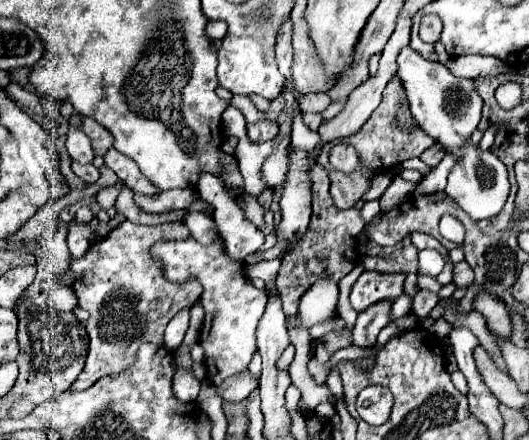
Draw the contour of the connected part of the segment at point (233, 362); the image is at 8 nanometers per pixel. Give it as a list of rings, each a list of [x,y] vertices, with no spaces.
[[[188,236],[184,240],[162,240],[156,242],[150,248],[150,256],[162,264],[164,278],[172,284],[186,284],[188,280],[198,280],[202,284],[202,296],[200,304],[206,312],[204,324],[202,324],[202,334],[200,334],[200,346],[204,348],[204,364],[206,364],[206,378],[214,386],[220,386],[226,378],[244,372],[252,360],[252,354],[256,352],[256,328],[258,322],[266,310],[268,296],[264,290],[256,288],[248,278],[244,270],[244,262],[236,262],[228,256],[224,244],[220,238],[216,238],[212,244],[200,244],[194,236]]]

